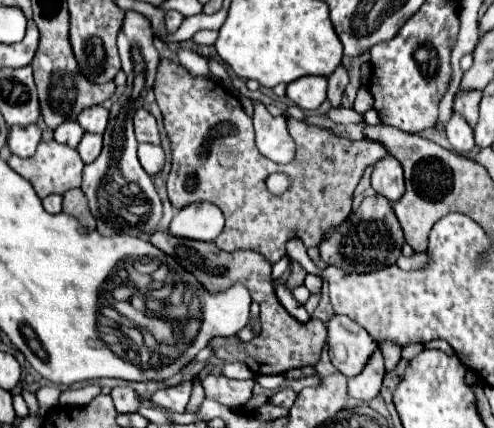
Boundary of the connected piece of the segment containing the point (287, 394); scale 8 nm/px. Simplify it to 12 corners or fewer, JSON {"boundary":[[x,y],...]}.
{"boundary":[[280,389],[268,405],[290,409],[296,399],[292,389]]}

